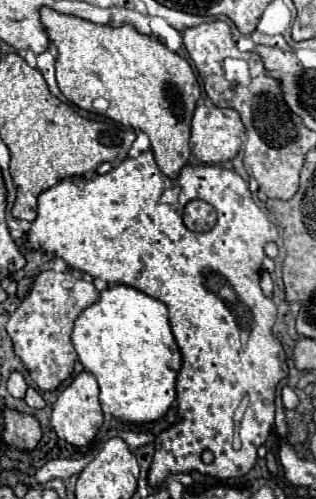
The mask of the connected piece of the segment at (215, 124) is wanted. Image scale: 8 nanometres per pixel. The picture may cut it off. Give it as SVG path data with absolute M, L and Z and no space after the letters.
M199 105L191 125L191 153L203 163L229 161L245 141L245 127L235 109Z

